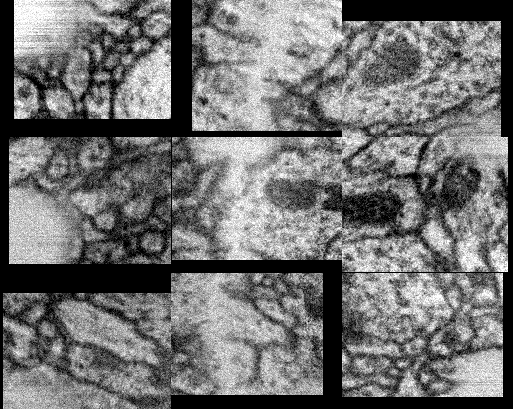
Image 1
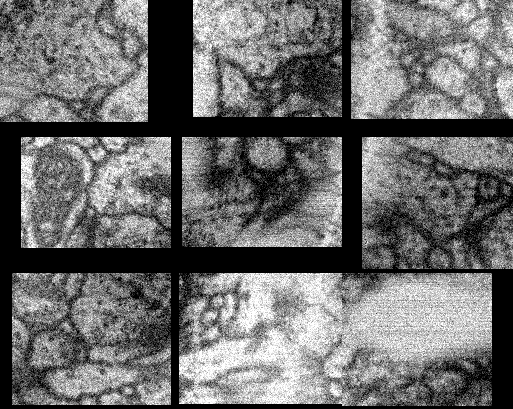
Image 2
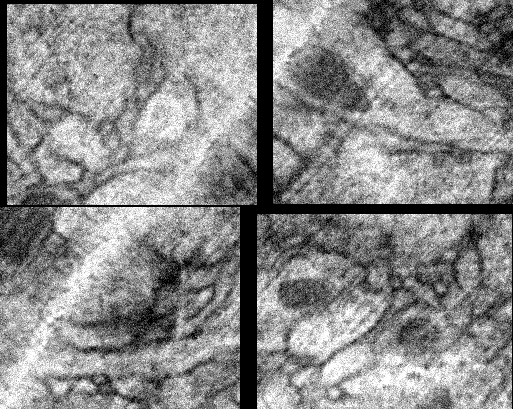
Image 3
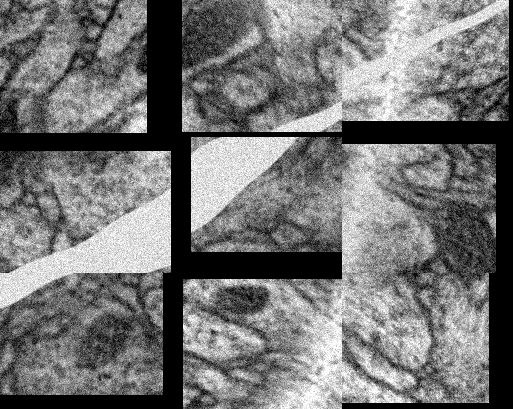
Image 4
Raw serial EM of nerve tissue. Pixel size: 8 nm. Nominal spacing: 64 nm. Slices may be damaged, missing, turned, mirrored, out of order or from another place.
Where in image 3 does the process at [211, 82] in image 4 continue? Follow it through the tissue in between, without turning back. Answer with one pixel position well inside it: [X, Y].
[338, 127]

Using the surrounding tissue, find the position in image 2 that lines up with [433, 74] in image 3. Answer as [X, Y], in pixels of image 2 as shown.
[419, 55]

